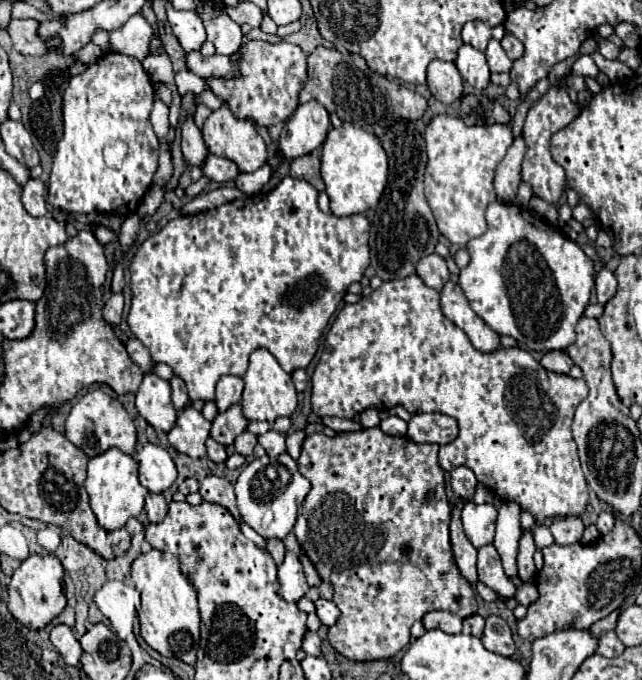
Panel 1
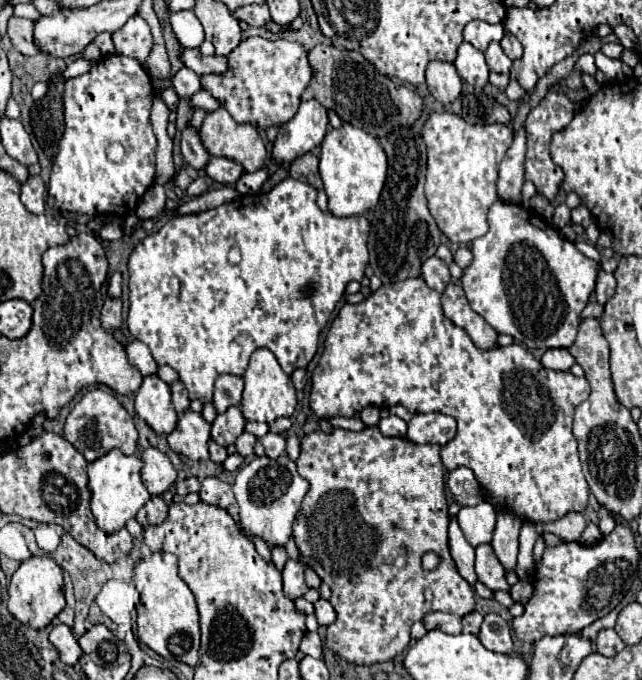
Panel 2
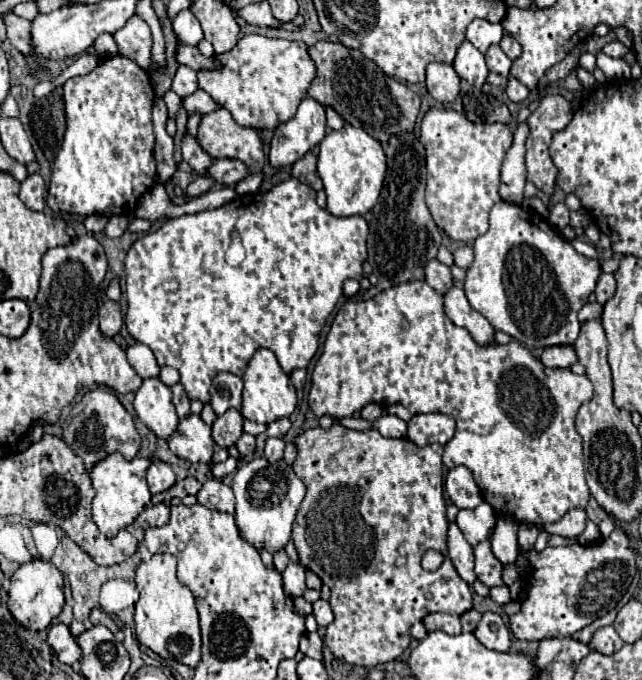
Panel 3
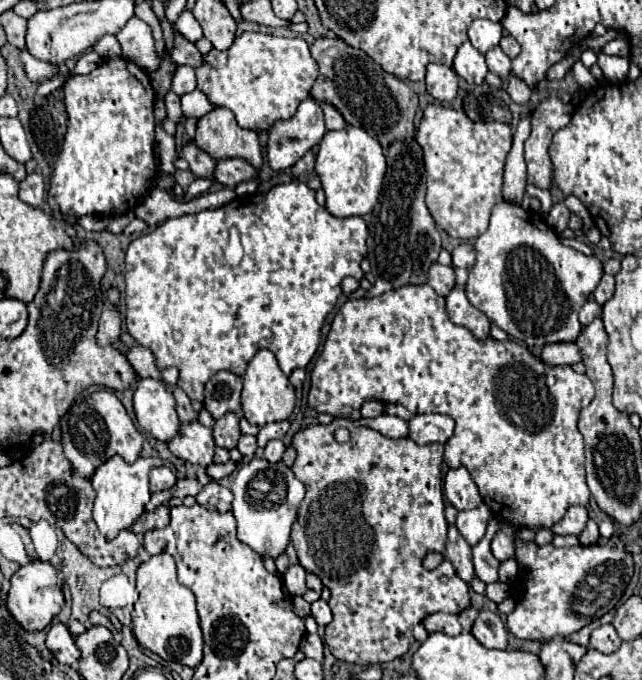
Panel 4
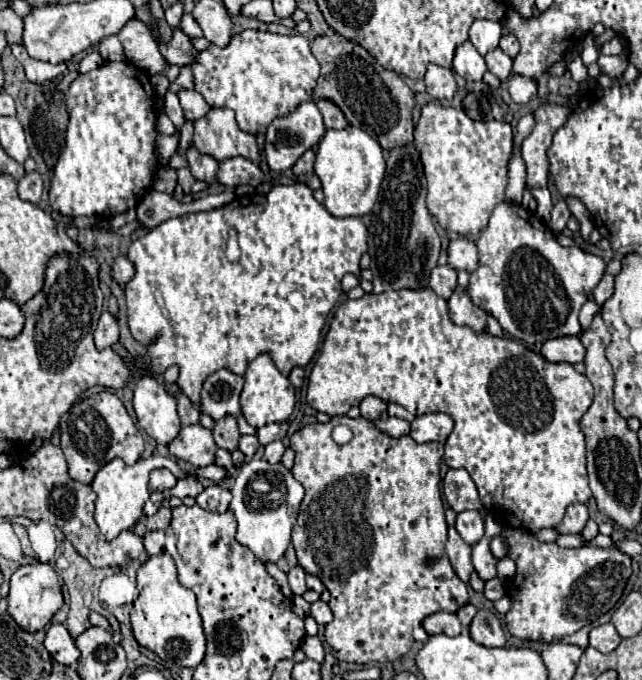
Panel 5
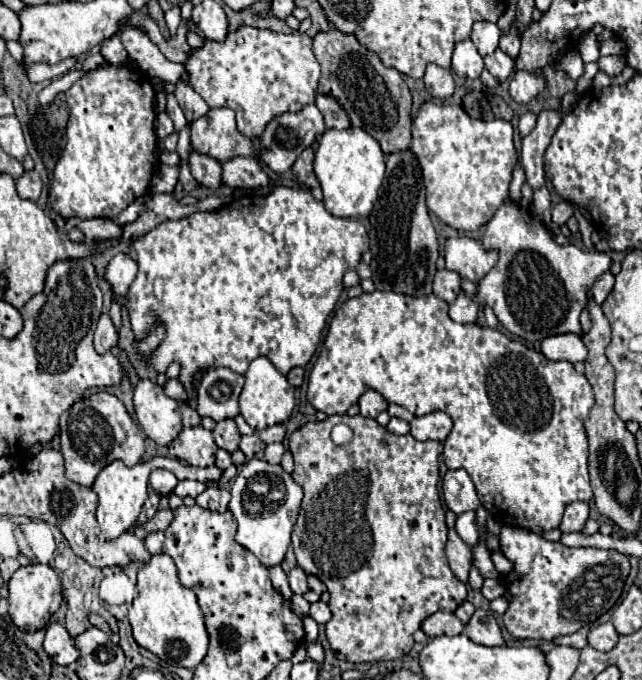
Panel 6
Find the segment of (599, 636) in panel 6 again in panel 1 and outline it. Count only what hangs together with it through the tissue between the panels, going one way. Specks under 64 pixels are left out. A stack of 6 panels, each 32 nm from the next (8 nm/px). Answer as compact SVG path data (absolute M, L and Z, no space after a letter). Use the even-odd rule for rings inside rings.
M608 630L608 632L600 634L596 652L602 654L602 656L606 656L606 658L616 658L616 656L620 656L620 652L624 652L624 644L622 644L622 640L616 636L614 630Z

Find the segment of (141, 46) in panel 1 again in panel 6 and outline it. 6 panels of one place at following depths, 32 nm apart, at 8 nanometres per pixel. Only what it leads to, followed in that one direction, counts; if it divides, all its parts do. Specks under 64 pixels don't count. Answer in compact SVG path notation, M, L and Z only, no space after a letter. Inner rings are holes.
M126 28L120 34L120 40L124 48L128 50L128 56L144 70L150 78L158 76L164 80L178 80L184 74L184 66L170 62L156 44L150 42L150 38L138 30L138 28Z

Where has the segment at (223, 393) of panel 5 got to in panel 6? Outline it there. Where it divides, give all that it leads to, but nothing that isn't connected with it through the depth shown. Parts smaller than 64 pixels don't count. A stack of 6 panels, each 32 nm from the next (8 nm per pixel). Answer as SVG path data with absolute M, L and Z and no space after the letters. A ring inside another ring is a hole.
M230 368L208 370L198 388L198 414L210 416L214 422L238 416L238 396L244 376Z

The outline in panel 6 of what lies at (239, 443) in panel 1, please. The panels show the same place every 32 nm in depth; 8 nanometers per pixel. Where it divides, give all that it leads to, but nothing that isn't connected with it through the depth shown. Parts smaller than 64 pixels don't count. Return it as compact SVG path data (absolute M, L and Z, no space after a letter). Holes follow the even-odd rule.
M254 432L254 434L250 434L250 436L242 436L242 442L240 442L240 450L244 452L244 456L246 456L246 460L252 460L254 458L254 454L258 452L258 450L262 450L262 440L260 440L260 436L258 436L258 432Z

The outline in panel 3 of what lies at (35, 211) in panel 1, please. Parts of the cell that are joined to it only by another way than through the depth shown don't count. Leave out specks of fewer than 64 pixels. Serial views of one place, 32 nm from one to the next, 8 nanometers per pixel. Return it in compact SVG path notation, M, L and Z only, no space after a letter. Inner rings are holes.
M30 174L22 184L20 184L20 200L32 208L32 210L44 210L44 180L40 174Z

